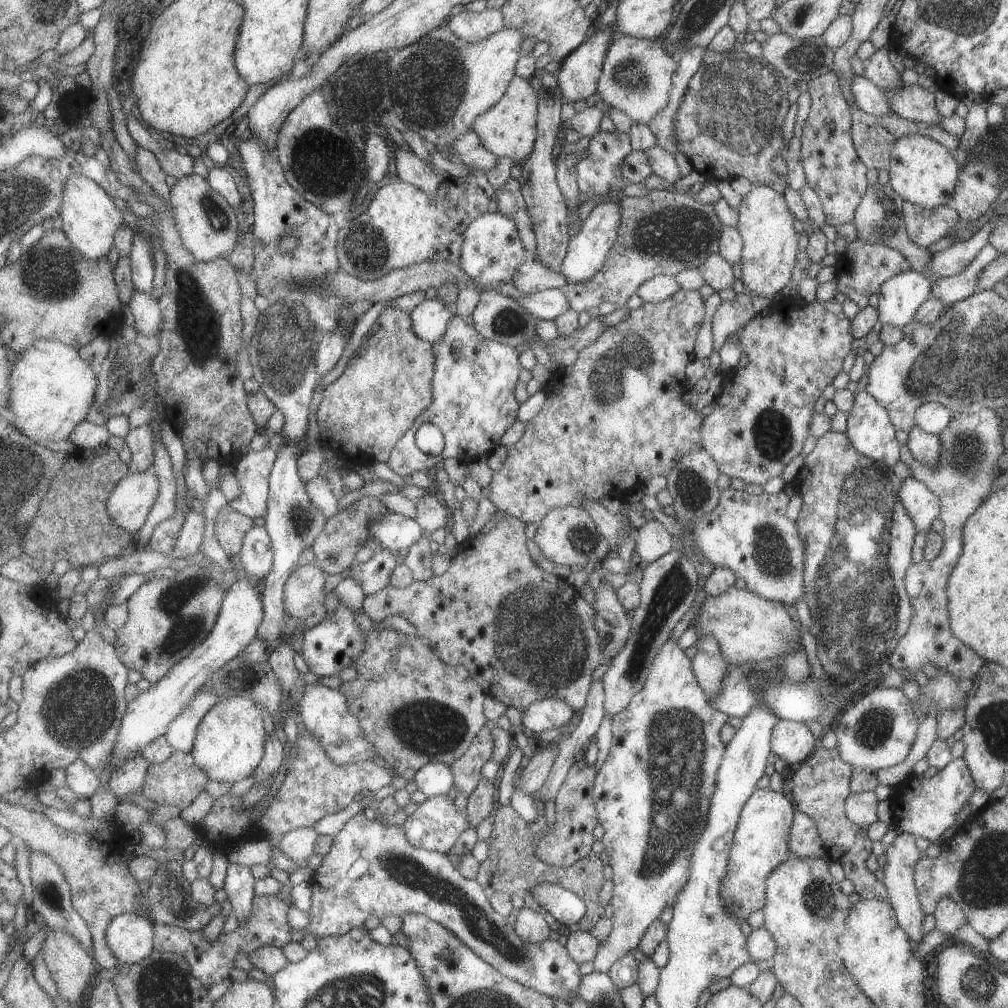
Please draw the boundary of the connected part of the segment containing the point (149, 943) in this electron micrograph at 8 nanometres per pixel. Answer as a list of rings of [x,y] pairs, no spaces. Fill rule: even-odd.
[[[119,914],[107,930],[107,939],[120,965],[139,964],[156,950],[156,926],[141,914]]]

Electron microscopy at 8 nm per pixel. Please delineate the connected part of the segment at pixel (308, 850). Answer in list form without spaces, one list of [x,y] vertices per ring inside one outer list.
[[[313,827],[297,828],[297,830],[285,832],[285,836],[279,840],[279,848],[295,862],[307,862],[315,850],[317,838],[319,834]]]

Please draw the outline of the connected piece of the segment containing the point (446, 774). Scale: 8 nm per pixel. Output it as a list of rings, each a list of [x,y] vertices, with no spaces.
[[[431,761],[419,769],[415,782],[418,784],[418,790],[428,798],[449,792],[455,779],[450,765]]]

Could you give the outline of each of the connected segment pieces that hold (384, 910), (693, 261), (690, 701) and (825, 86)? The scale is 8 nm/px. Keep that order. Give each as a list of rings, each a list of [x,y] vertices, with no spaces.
[[[361,811],[347,820],[341,832],[333,837],[332,849],[325,855],[325,862],[309,881],[314,894],[307,928],[317,938],[346,935],[355,927],[363,926],[370,915],[381,919],[419,913],[451,929],[506,977],[552,996],[560,1004],[578,997],[583,976],[580,964],[570,955],[566,945],[556,941],[556,937],[541,944],[523,940],[515,927],[507,926],[506,916],[498,912],[490,897],[485,896],[483,886],[476,879],[459,872],[445,853],[412,845],[404,825],[370,820]]]
[[[651,191],[644,197],[625,197],[622,204],[622,221],[618,239],[610,250],[601,271],[593,279],[584,283],[565,283],[560,289],[568,296],[570,306],[577,312],[597,307],[601,302],[617,304],[625,308],[627,300],[636,294],[638,288],[649,279],[659,275],[675,277],[682,270],[698,269],[709,256],[718,252],[722,222],[710,204],[701,204],[690,192]]]
[[[669,639],[660,648],[654,660],[645,688],[633,697],[630,705],[624,711],[621,711],[612,718],[611,730],[613,735],[610,751],[604,764],[599,768],[593,792],[595,804],[598,808],[600,824],[605,830],[601,841],[605,846],[606,852],[609,854],[609,864],[613,868],[614,888],[611,904],[613,907],[612,919],[614,920],[614,927],[612,933],[600,944],[596,959],[593,961],[595,971],[607,973],[619,958],[623,958],[629,952],[632,953],[636,948],[639,949],[641,939],[646,934],[647,929],[658,920],[657,918],[661,916],[661,912],[667,906],[671,906],[672,909],[674,908],[680,892],[686,887],[690,879],[690,870],[692,867],[691,857],[693,851],[696,849],[696,844],[699,842],[699,830],[701,830],[701,826],[704,826],[705,810],[708,810],[707,798],[709,798],[709,794],[714,790],[718,766],[721,763],[723,751],[725,751],[725,745],[721,739],[721,730],[730,718],[729,715],[716,711],[711,704],[708,704],[706,694],[699,686],[699,681],[694,673],[693,666],[692,660],[689,660],[689,656],[677,644],[677,640]]]
[[[832,70],[810,80],[807,86],[810,109],[800,136],[800,161],[804,172],[804,184],[819,196],[824,212],[820,220],[823,224],[835,226],[851,222],[856,204],[861,200],[868,185],[865,179],[867,168],[858,158],[851,142],[825,142],[825,139],[831,138],[831,134],[835,134],[833,122],[828,121],[831,120],[828,115],[831,108],[827,106],[831,106],[831,102],[835,100],[839,100],[845,110],[848,106],[841,95],[837,76]]]

